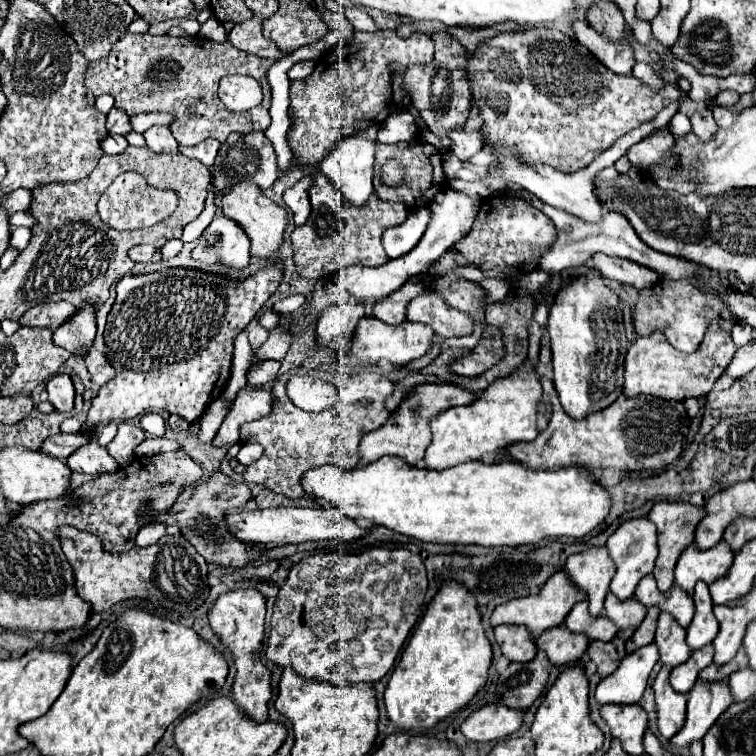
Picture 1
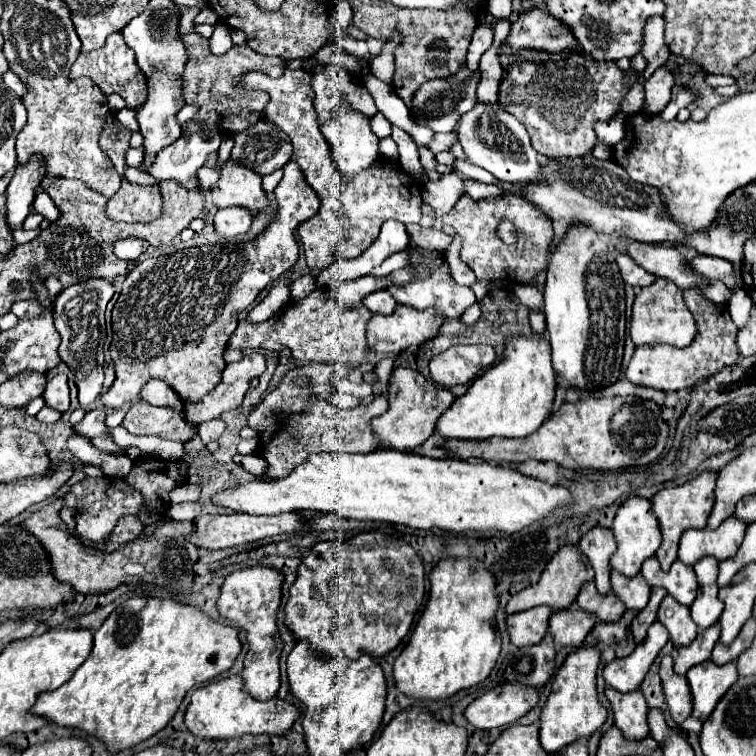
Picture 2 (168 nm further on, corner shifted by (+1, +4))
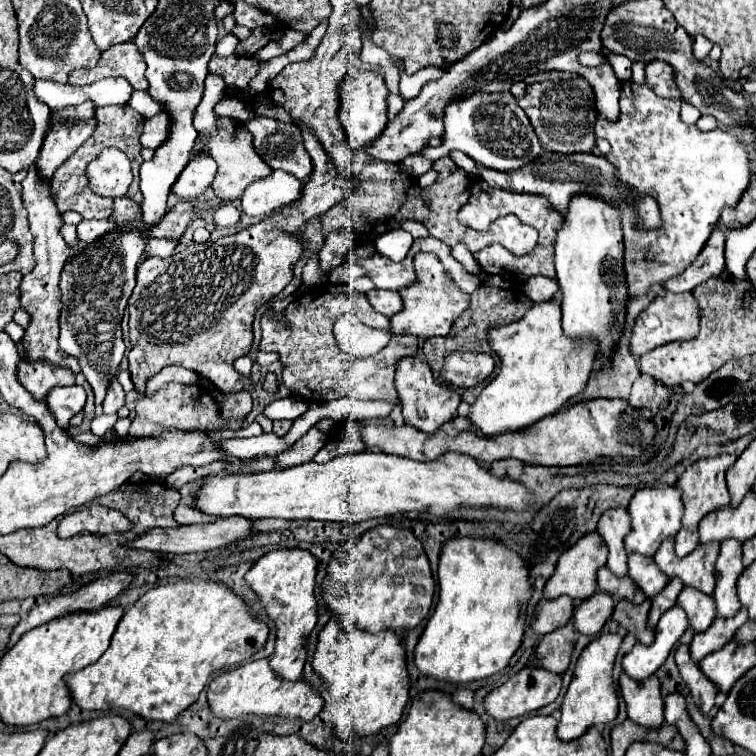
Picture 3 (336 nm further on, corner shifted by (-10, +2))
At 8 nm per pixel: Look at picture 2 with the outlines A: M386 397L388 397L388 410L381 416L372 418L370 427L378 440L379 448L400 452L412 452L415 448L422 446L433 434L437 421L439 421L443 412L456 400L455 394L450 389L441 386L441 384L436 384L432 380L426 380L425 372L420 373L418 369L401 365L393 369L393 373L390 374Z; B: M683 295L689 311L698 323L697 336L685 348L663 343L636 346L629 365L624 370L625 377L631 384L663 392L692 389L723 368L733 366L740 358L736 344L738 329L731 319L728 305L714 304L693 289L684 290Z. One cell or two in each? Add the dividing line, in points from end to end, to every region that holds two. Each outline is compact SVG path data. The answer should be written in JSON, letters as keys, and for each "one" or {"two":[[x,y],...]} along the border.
{"A":"one","B":"one"}

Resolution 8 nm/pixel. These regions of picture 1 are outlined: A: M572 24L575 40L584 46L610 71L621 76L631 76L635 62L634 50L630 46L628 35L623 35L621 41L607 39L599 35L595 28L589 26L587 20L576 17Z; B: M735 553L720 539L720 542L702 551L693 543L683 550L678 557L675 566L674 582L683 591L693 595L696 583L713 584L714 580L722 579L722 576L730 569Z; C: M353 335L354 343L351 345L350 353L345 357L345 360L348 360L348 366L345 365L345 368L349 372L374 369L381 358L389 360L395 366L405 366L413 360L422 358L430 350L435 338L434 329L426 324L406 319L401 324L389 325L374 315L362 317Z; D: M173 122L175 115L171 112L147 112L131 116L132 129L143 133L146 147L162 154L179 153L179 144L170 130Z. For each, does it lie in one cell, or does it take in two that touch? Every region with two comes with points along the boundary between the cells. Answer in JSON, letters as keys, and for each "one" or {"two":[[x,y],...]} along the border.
{"A":"one","B":"one","C":"one","D":{"two":[[169,127],[159,124],[151,125],[142,132]]}}

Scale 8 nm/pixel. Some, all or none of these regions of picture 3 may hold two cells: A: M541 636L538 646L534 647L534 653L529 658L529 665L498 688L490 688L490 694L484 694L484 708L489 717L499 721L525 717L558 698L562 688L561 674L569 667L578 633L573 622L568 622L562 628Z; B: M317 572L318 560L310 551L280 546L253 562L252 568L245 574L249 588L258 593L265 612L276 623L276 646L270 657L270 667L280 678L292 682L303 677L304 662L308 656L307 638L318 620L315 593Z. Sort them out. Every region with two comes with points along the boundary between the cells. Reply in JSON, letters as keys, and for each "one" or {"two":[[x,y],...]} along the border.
{"A":{"two":[[529,665],[544,667],[560,675]]},"B":"one"}

